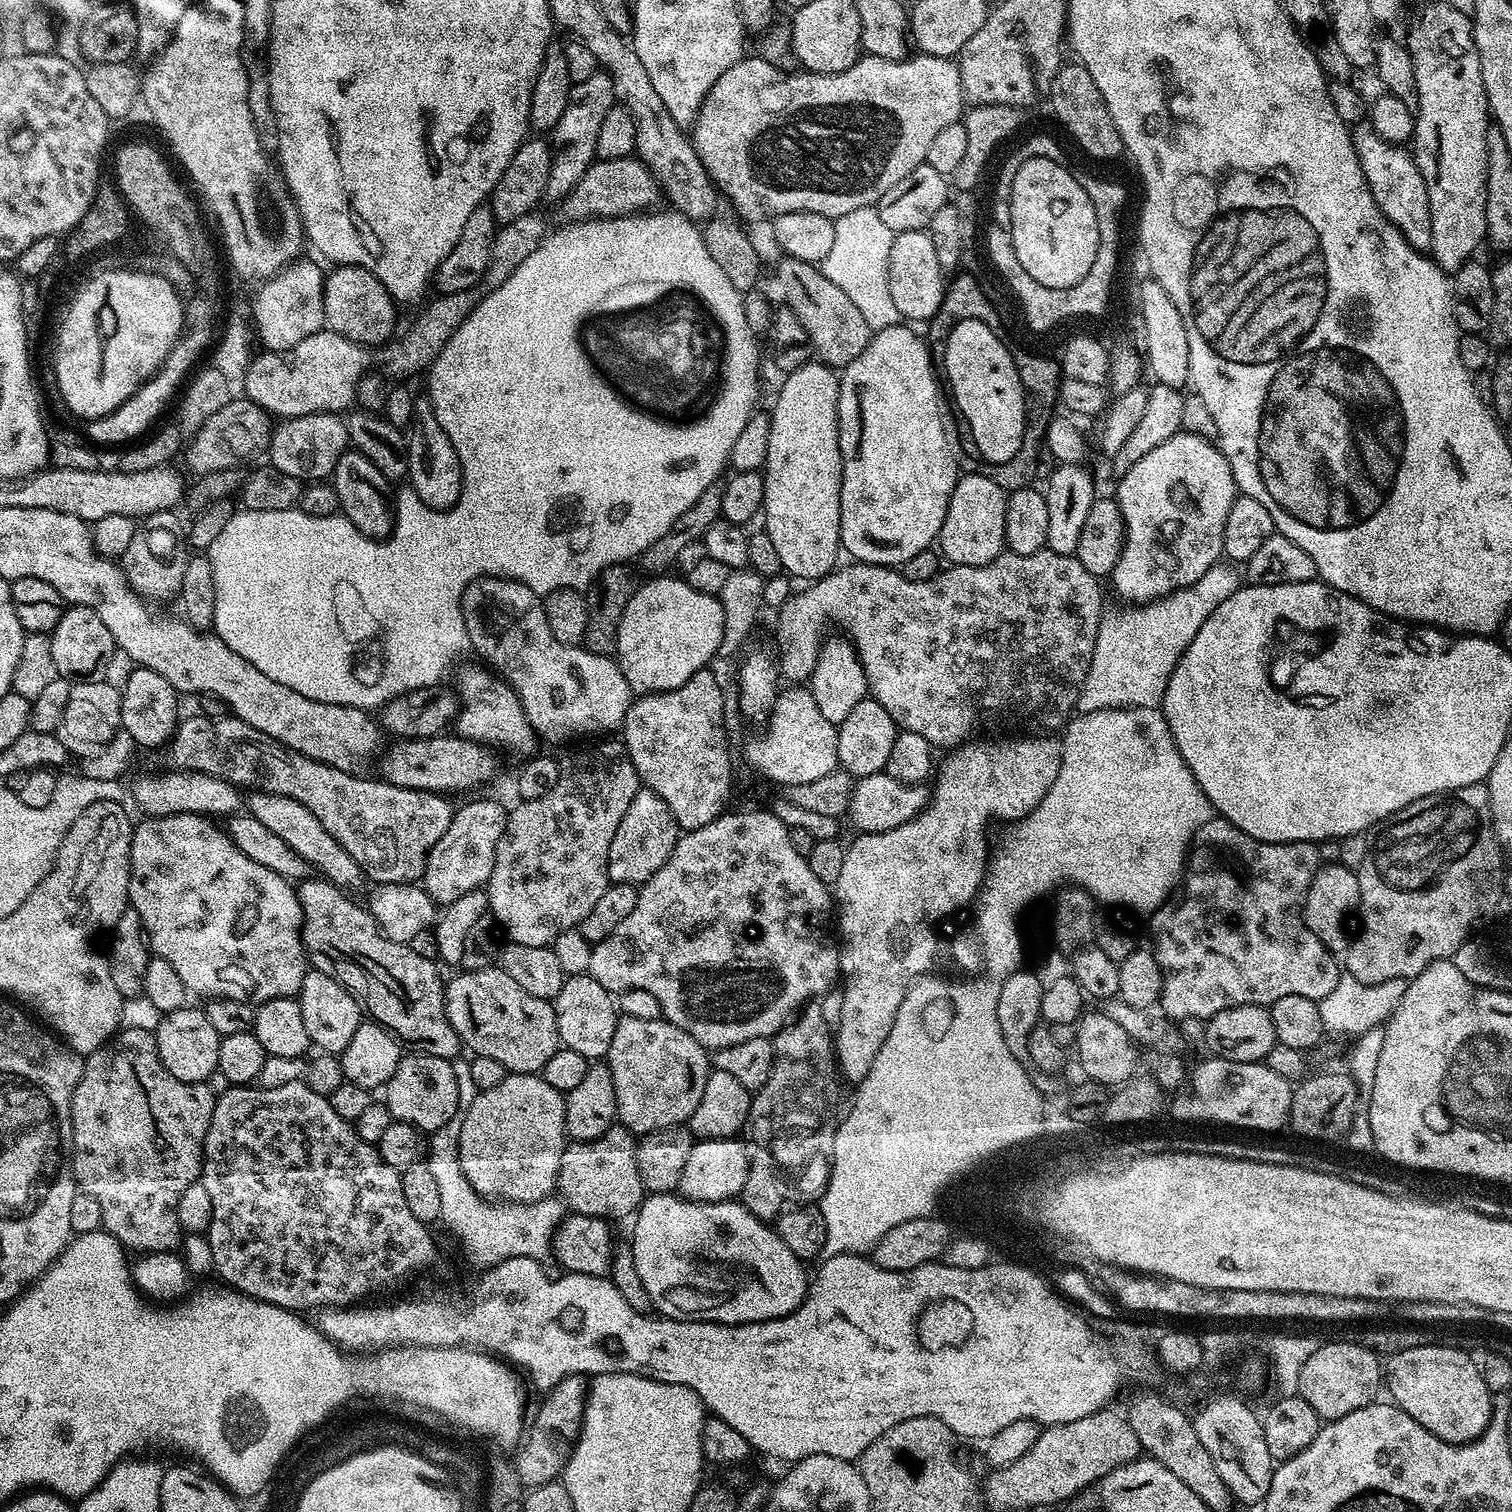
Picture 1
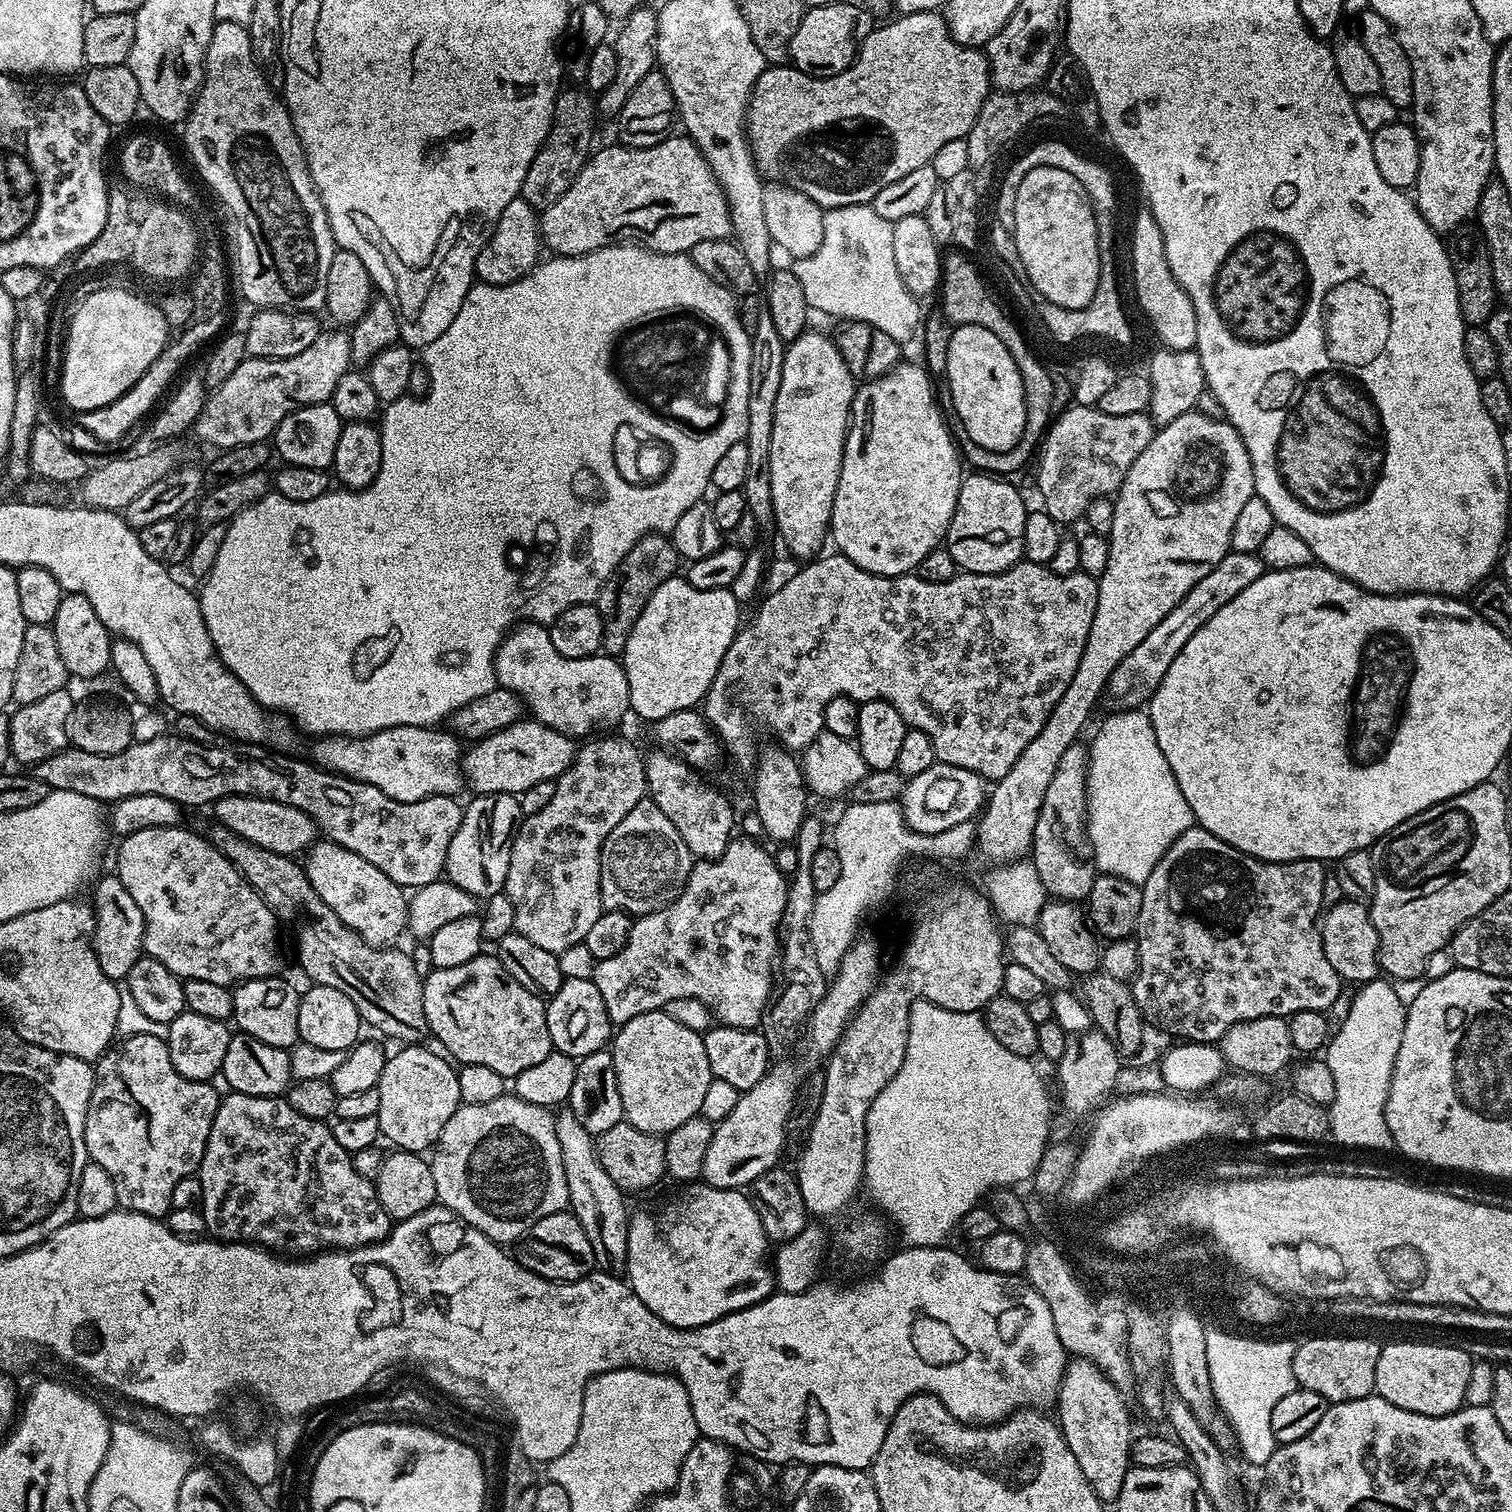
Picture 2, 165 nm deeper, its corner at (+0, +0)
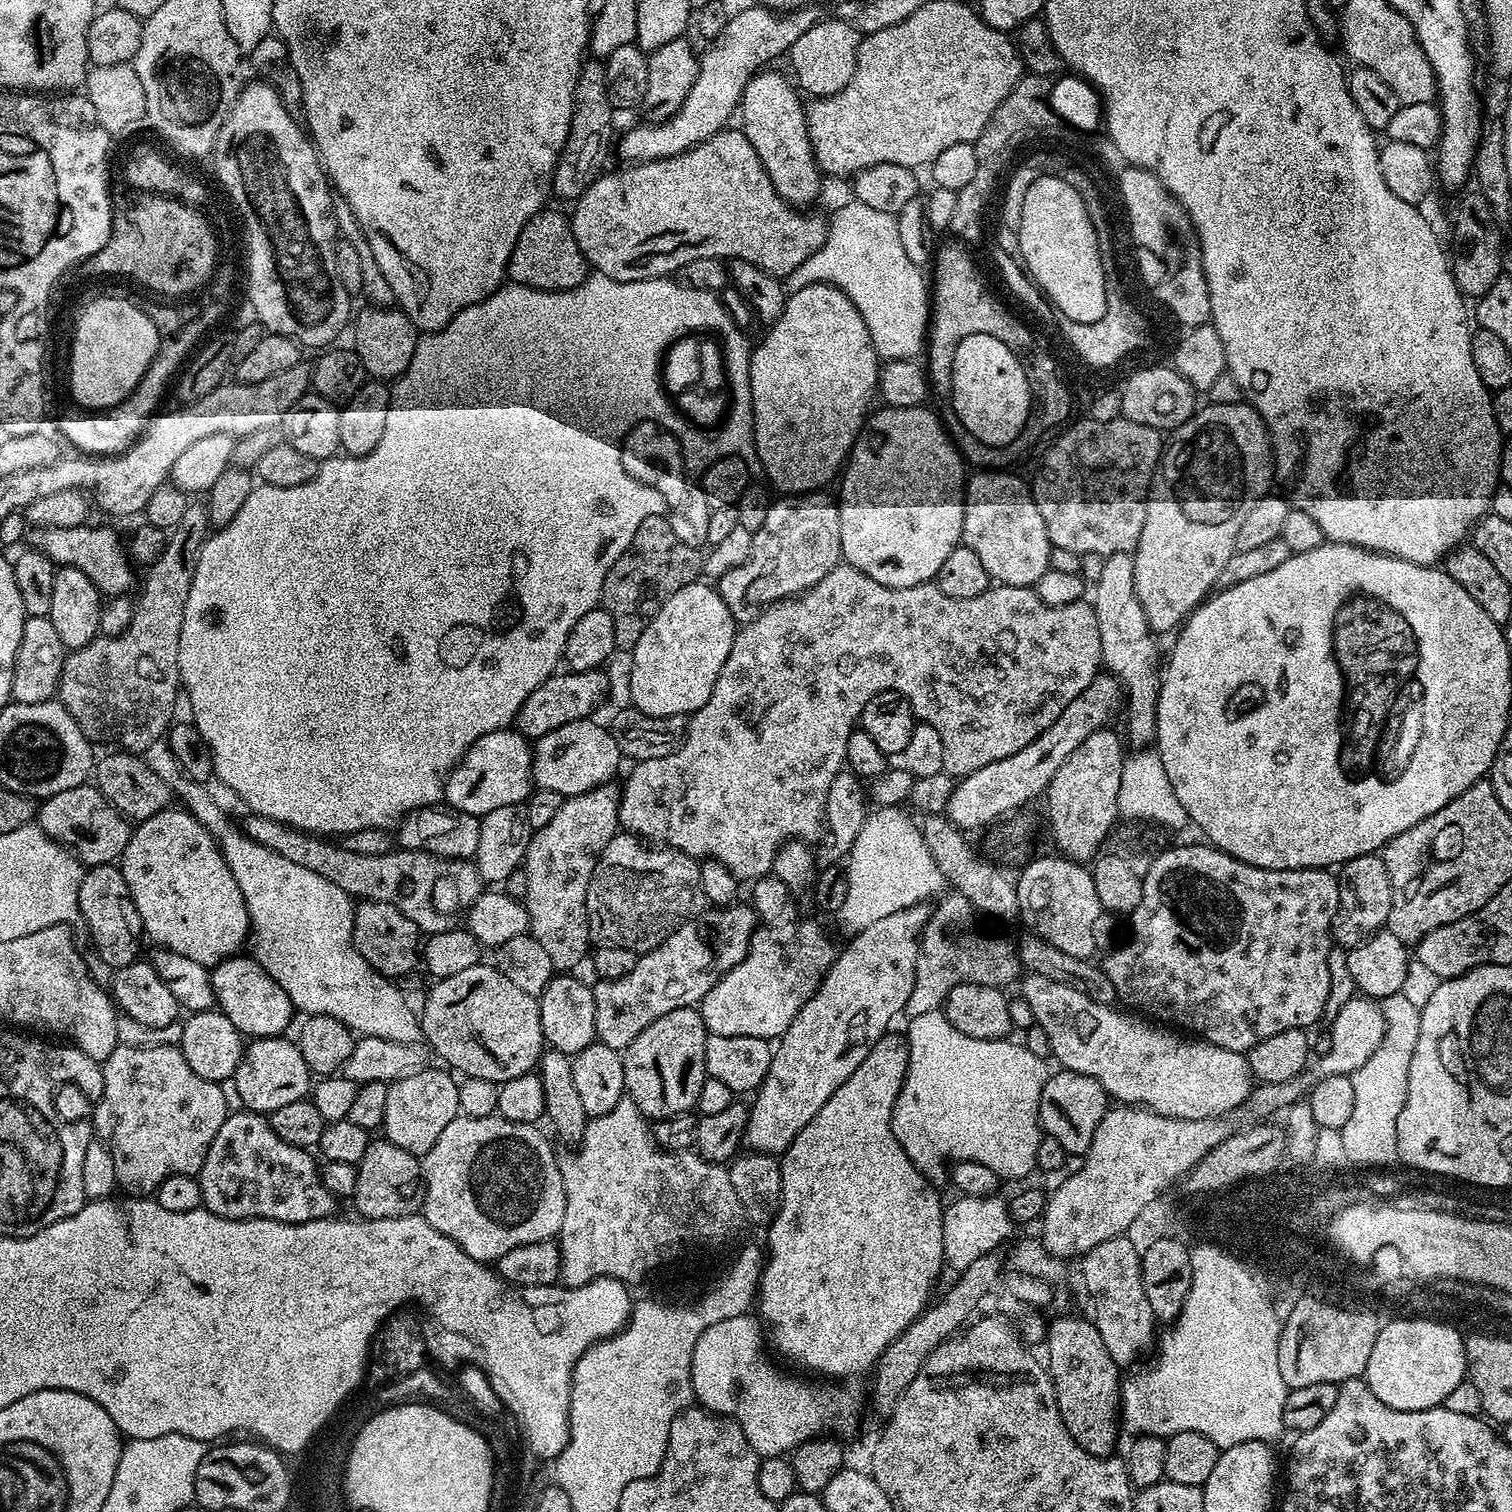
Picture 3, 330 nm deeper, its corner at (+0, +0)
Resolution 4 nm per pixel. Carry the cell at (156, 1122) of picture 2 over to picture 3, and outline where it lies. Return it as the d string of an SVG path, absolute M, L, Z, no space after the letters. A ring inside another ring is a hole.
M156 1044L153 1048L118 1046L102 1067L104 1089L102 1098L95 1101L96 1113L90 1116L90 1123L95 1135L108 1145L110 1158L114 1158L117 1185L128 1191L125 1193L144 1198L155 1193L156 1187L174 1174L199 1174L202 1162L206 1162L206 1150L210 1150L214 1134L218 1134L230 1111L219 1083L194 1074L179 1047L171 1048L168 1044Z

